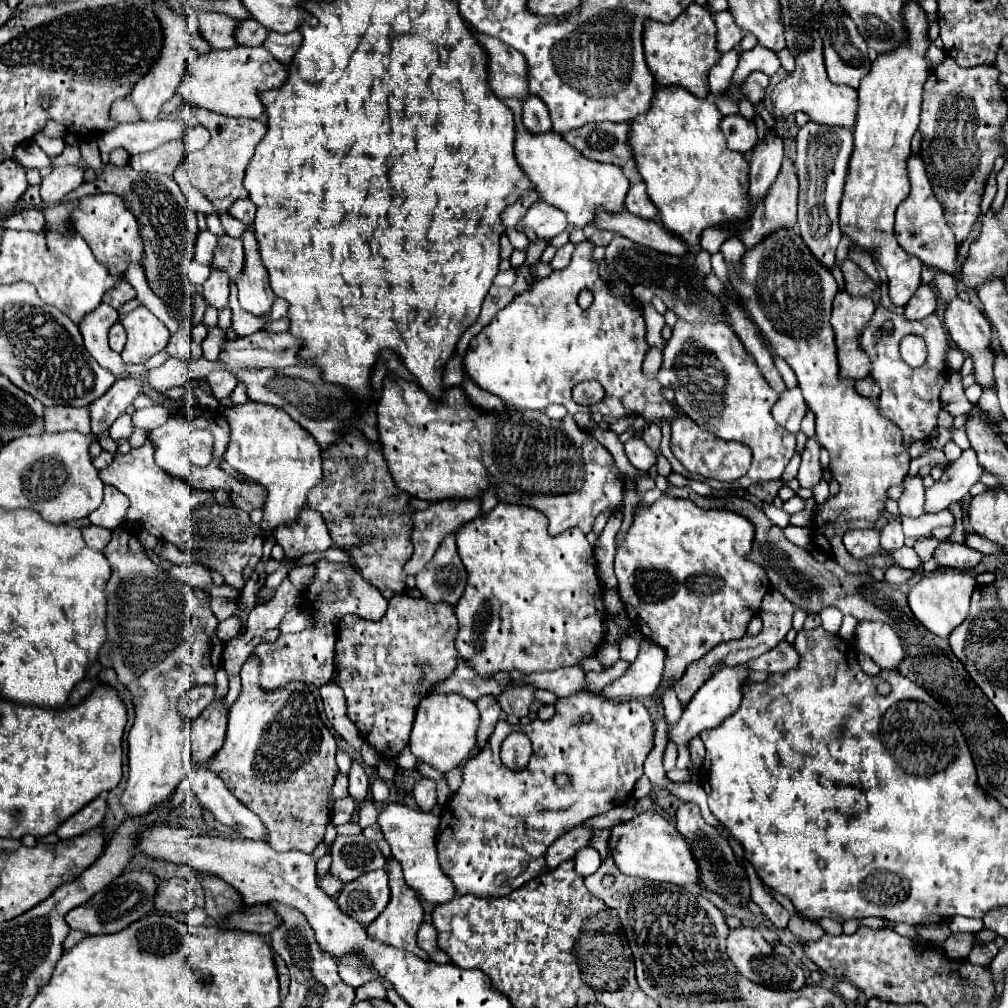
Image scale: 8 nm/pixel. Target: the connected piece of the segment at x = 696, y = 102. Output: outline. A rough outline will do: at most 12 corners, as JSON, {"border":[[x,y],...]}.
{"border":[[658,87],[630,147],[688,247],[750,223],[748,161],[712,99]]}

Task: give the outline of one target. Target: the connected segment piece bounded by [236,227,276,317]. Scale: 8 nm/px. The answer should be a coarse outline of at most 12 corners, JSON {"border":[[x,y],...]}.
{"border":[[252,227],[242,235],[246,265],[236,283],[240,307],[268,317],[276,295]]}

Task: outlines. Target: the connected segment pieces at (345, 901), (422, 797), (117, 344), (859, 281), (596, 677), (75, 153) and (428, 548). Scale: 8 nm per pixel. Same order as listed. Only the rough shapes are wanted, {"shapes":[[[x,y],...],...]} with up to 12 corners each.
{"shapes":[[[386,869],[344,885],[336,903],[368,925],[390,899]],[[420,779],[414,785],[414,799],[420,809],[436,807],[436,783]],[[120,323],[110,327],[110,349],[120,353],[126,345],[126,331]],[[842,237],[835,260],[852,296],[881,299],[879,286],[849,260],[850,240]],[[620,659],[602,673],[586,675],[586,691],[602,693],[604,687],[620,679],[630,663]],[[80,147],[66,149],[52,159],[54,165],[84,167]],[[480,501],[432,503],[414,515],[414,553],[404,573],[418,575],[442,539],[480,513]]]}

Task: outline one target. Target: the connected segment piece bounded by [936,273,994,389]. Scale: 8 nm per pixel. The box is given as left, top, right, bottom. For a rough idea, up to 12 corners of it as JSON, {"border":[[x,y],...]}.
{"border":[[952,275],[936,287],[950,305],[944,327],[974,361],[982,389],[994,387],[990,321],[974,303],[958,299]]}

